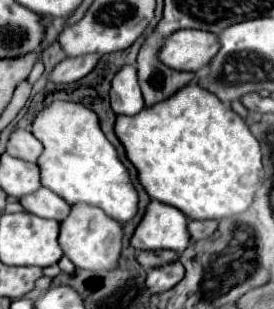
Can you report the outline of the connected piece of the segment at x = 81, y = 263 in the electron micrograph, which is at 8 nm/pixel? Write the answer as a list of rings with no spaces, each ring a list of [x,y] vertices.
[[[74,204],[70,214],[60,222],[60,246],[74,266],[86,270],[112,270],[118,264],[122,248],[122,226],[106,216],[104,210],[90,204]]]

